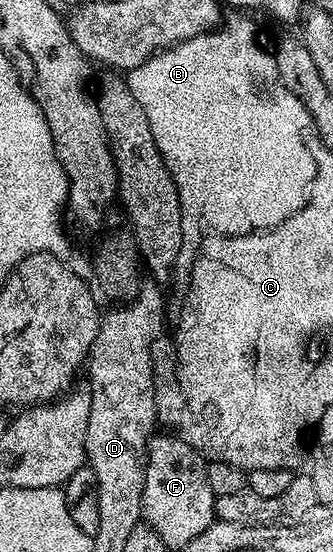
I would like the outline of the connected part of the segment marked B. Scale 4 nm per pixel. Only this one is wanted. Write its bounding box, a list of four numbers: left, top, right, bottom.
[126,17,317,235]

